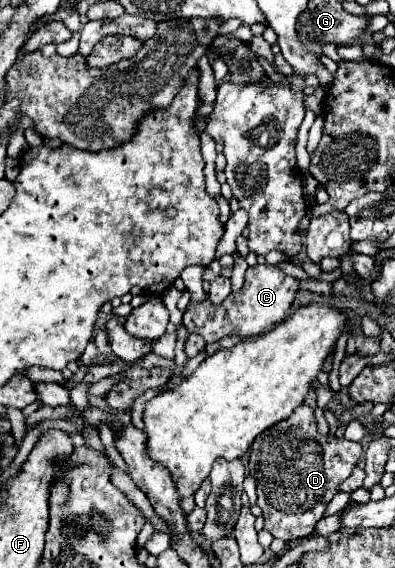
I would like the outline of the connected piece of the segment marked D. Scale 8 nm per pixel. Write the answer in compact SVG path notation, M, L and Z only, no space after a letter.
M302 404L292 416L256 436L248 456L248 472L256 480L258 506L266 520L264 528L284 542L310 536L328 502L338 494L340 484L352 474L362 454L360 442L332 434L320 436L314 410L308 404Z

